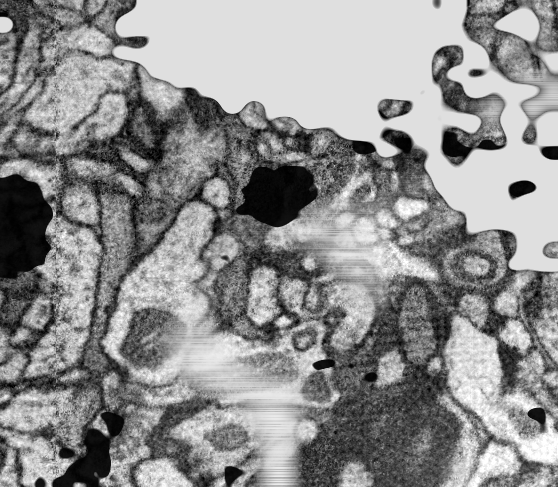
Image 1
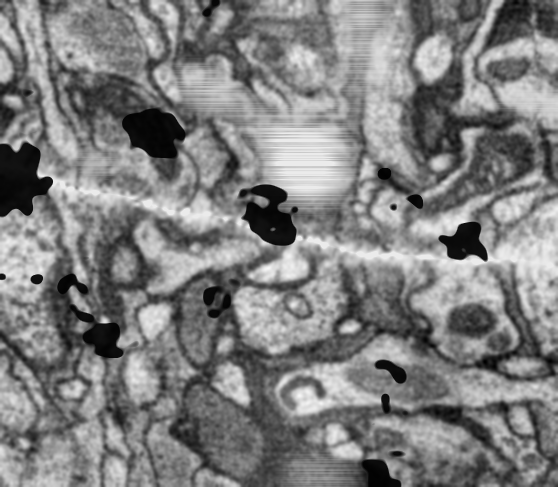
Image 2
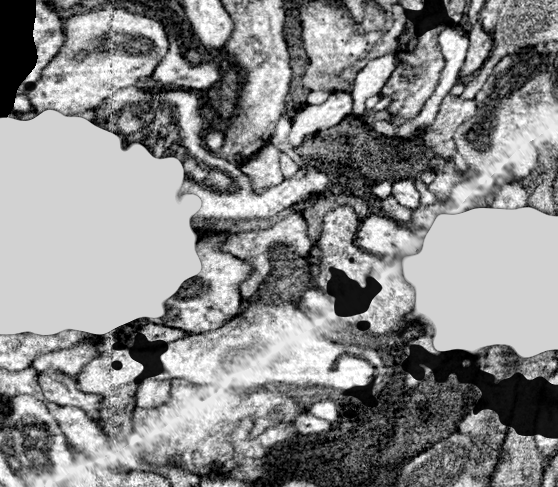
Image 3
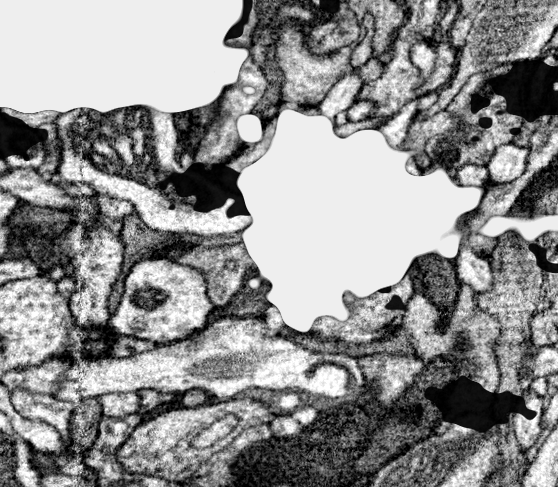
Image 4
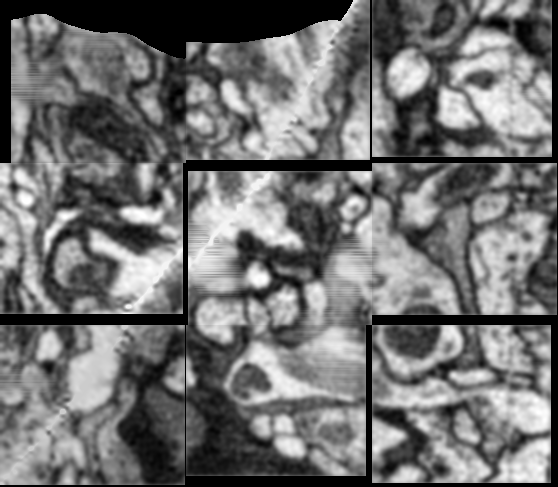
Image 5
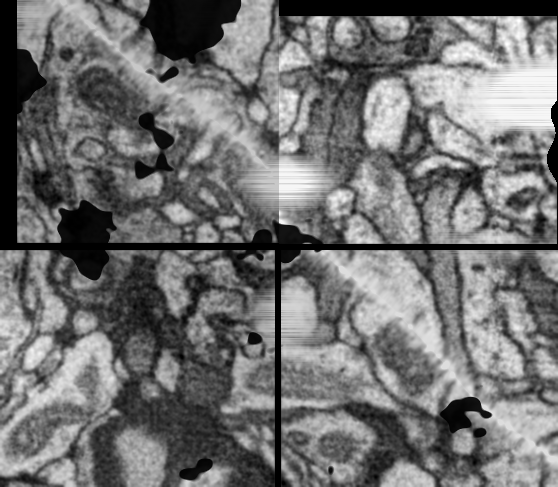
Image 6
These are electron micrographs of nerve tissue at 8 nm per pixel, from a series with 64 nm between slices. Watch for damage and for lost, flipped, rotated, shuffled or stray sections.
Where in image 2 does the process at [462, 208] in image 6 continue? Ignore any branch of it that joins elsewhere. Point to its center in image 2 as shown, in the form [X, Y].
[508, 208]

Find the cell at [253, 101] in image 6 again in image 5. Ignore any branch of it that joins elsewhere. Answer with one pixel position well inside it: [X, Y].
[253, 141]

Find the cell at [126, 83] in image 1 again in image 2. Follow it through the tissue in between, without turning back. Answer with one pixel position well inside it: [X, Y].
[519, 72]

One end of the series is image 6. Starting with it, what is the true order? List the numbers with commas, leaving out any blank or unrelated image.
6, 1, 5, 2, 3, 4

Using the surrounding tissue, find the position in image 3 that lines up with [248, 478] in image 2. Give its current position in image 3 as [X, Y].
[414, 449]

